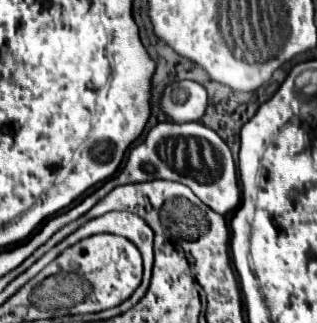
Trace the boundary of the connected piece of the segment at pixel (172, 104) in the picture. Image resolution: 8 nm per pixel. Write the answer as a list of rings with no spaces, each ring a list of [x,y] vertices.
[[[175,81],[165,87],[161,109],[177,123],[199,121],[207,109],[207,91],[195,81]]]

